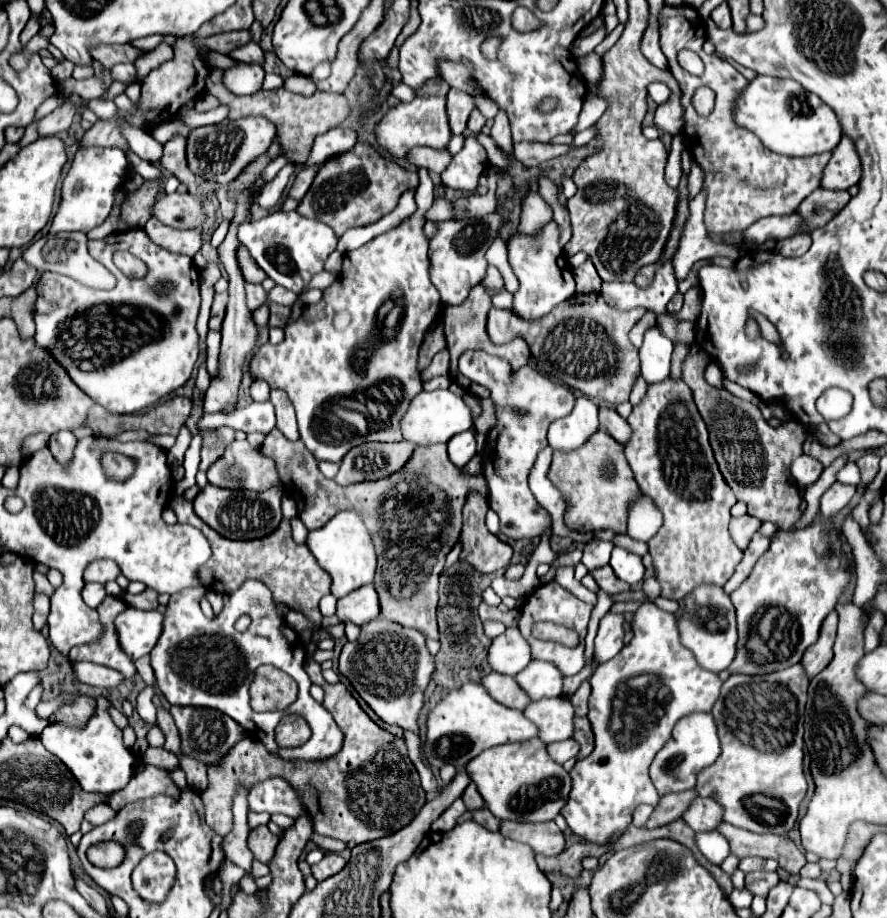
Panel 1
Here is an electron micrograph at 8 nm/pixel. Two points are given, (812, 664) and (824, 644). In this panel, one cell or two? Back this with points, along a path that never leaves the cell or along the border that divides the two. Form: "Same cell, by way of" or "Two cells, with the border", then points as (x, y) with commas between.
Same cell, by way of (817, 662)

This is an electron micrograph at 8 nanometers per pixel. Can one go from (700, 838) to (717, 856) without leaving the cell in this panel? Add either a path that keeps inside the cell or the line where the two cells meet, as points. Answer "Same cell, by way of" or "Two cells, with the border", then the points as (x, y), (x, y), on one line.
Same cell, by way of (712, 845)

